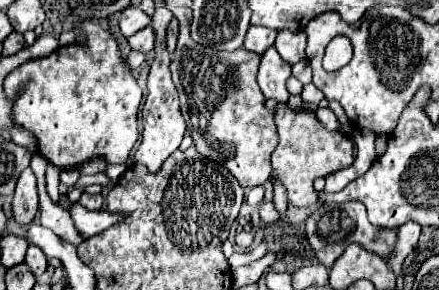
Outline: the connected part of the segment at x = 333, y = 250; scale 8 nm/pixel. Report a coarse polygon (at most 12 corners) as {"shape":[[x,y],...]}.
{"shape":[[359,201],[321,203],[305,219],[317,261],[349,243],[389,255],[395,231],[371,225]]}

